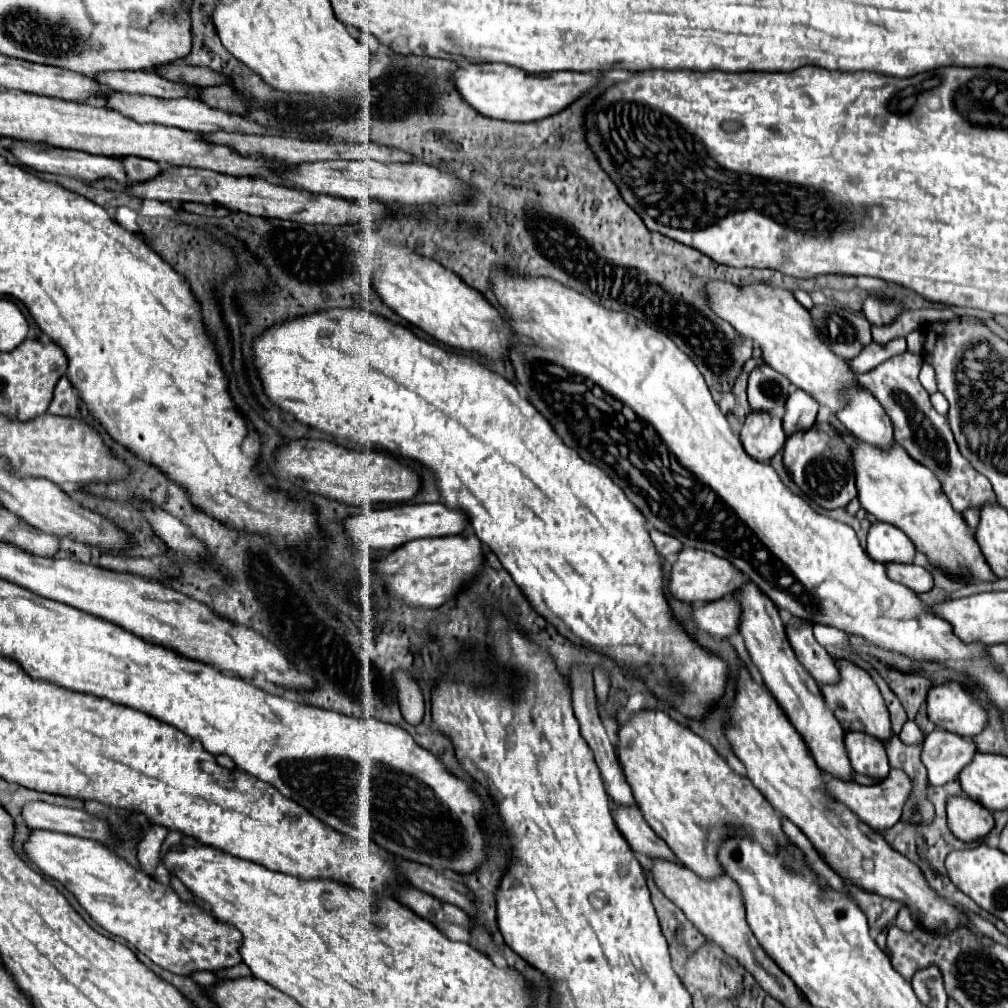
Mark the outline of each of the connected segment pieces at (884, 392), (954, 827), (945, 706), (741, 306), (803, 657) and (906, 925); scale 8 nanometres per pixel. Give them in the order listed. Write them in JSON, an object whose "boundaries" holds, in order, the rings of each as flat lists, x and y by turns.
{"boundaries":[[[910,352,896,354,890,360,876,366,874,370,858,374,858,384,864,386,866,390,870,390,874,394,874,398,882,404,886,414,890,416,892,426,894,426,894,440,914,460,918,460,920,464,924,464,926,468,930,468,936,474,936,478,940,480,942,490,948,496,954,510,964,512,970,506,980,508,988,502,994,502,996,494,992,490,992,484,980,472,976,472,966,458,962,458,962,454,954,442,948,418,934,410,934,406,930,402,930,394,918,382,920,366,922,366,920,356,910,354]],[[964,794,950,796,946,800,946,810,950,830,964,842,980,840,994,828,992,812]],[[942,682,928,692,928,718,954,734,976,736,988,724,988,712,980,700,958,682]],[[710,280,706,282,702,294,708,302,708,308,718,318,732,324,732,328,740,336,750,338,754,346,762,350,762,360,768,366,784,374,794,386,798,386,818,402,816,422,827,421,839,432,844,431,844,426,836,418,836,406,840,406,840,398,836,398,836,382,840,382,840,378,852,378,852,382,856,382,856,376,848,370,848,366,844,366,844,360,840,356,832,354,832,350,828,350,828,346,824,346,816,338,808,310,796,302,792,292,764,282,736,286,722,280]],[[800,620,798,626,788,626,786,636,796,652,796,658,816,682,836,682,836,666,832,666,832,656,814,638,810,622]],[[908,906,900,908,900,912,896,916,896,926,906,930,906,932,912,932,918,926,918,922,916,922,916,918,914,918,914,914,912,914,912,910]]]}

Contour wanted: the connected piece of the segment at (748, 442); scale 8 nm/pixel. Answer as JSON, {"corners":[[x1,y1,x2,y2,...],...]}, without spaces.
{"corners":[[752,410,740,432,744,450,758,462,768,462,776,452,784,448,786,434,782,430,782,420,770,416,768,412]]}

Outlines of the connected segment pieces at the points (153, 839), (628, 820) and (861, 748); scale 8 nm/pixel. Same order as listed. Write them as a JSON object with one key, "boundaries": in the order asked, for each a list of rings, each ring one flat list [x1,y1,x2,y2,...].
{"boundaries":[[[152,826,148,834,144,836,144,840,138,844,138,862,140,862,142,872,146,872,148,876,154,876,166,834,168,834,168,828]],[[612,802,612,812,620,834,626,838,626,842,634,852,644,854,648,858,666,858,678,862,672,850,664,844,664,840,658,838,644,822,638,806,622,806]],[[846,732,844,744,850,764,856,772,874,780,884,780,888,776,890,766,882,742,866,732]]]}

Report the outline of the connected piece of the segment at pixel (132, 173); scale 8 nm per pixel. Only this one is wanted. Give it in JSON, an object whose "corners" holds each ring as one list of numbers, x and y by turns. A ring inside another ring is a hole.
{"corners":[[122,156,118,160,124,166,128,180,134,180,134,182,144,182,148,178,154,178,160,172,160,164,154,160,148,160,148,158]]}

